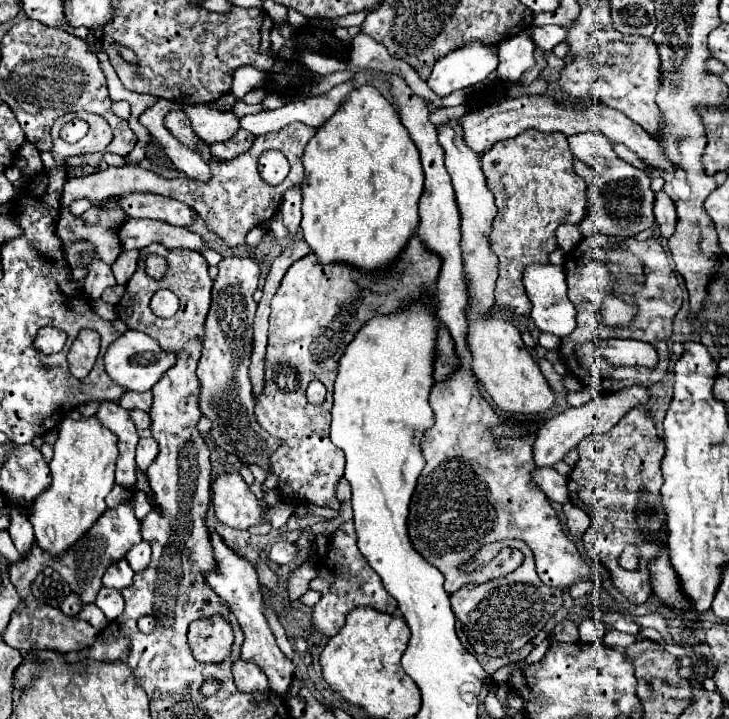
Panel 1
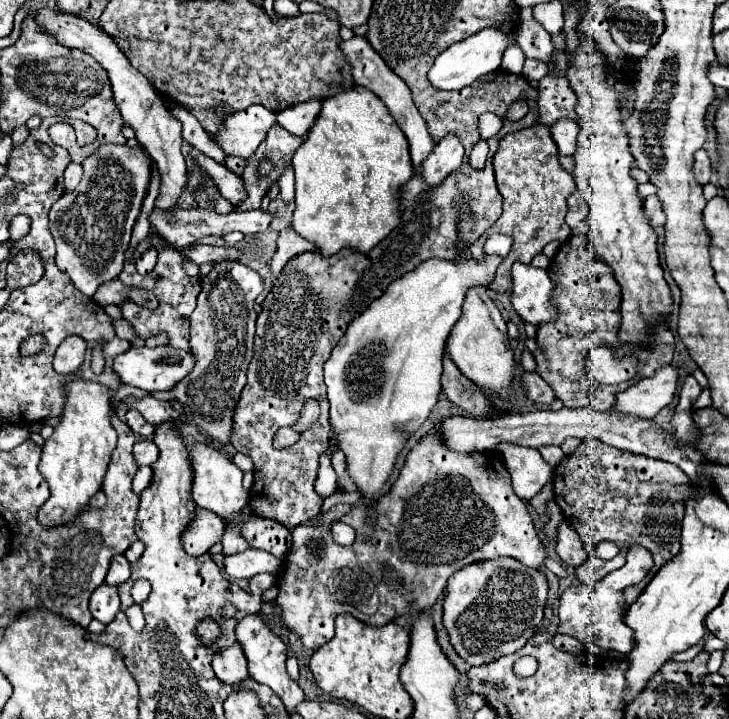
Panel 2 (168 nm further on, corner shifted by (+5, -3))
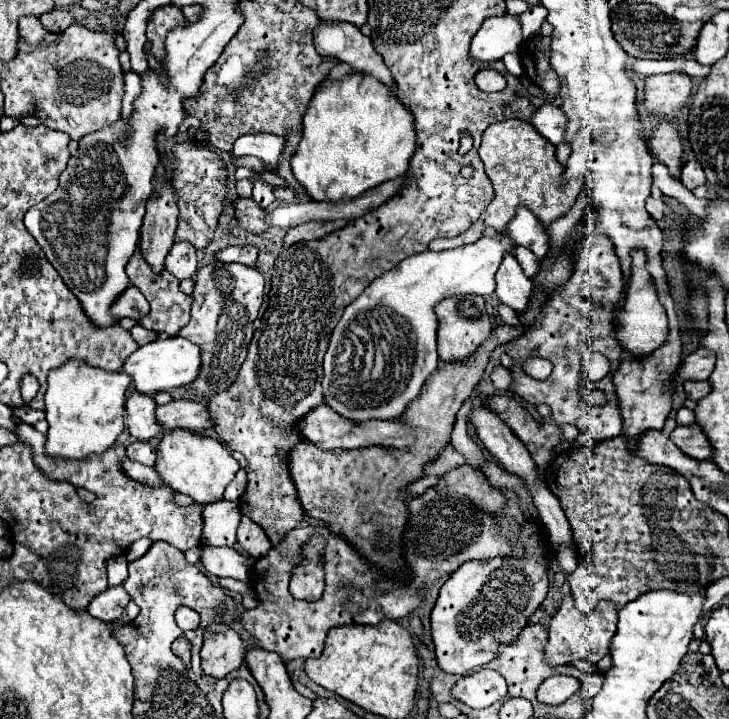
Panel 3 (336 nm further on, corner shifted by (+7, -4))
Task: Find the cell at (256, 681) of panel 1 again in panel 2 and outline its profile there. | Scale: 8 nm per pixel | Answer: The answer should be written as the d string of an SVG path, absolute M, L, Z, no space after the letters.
M236 643L228 649L222 649L214 661L212 661L214 673L220 681L228 683L228 685L236 685L244 679L248 679L248 665L246 665L246 657L242 653L242 647Z

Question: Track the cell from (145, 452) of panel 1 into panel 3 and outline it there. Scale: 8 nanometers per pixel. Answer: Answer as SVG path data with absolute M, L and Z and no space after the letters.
M130 442L126 446L126 454L130 460L140 462L144 466L154 466L156 462L156 448L150 442Z

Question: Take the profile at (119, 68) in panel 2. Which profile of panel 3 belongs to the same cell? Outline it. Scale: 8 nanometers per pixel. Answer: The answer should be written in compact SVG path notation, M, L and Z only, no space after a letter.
M156 180L154 186L158 188L158 198L148 200L146 216L142 224L142 238L140 238L140 254L150 264L154 274L164 270L164 258L174 244L174 230L178 218L178 206L174 188L170 182Z

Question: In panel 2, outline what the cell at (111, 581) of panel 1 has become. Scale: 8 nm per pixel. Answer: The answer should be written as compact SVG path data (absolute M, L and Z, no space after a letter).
M116 555L110 563L110 569L108 569L108 575L106 575L106 585L122 585L124 581L130 579L130 563L126 561L124 555Z

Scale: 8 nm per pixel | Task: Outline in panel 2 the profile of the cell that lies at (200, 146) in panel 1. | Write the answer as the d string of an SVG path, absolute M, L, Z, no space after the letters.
M190 147L190 157L194 159L194 163L196 163L196 167L198 167L200 171L204 171L208 177L212 177L212 181L216 183L220 195L226 197L232 205L240 203L240 201L246 197L242 179L236 177L234 171L230 171L228 167L224 167L224 165L218 163L218 161L214 161L212 157L200 153L196 147Z

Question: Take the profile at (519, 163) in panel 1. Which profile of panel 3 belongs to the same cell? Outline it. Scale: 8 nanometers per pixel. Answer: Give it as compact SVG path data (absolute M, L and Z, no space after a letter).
M514 118L514 120L492 124L482 134L482 144L478 148L478 154L484 160L482 164L486 176L492 182L494 200L470 230L458 234L456 238L432 240L428 244L430 250L446 250L446 248L456 248L456 246L476 242L478 238L482 238L482 230L486 226L492 226L494 230L502 232L506 224L514 218L516 206L530 208L542 220L544 226L550 226L552 220L564 216L570 210L578 192L582 190L582 182L570 182L570 184L564 182L564 166L556 160L554 146L546 138L542 138L530 122L522 122Z

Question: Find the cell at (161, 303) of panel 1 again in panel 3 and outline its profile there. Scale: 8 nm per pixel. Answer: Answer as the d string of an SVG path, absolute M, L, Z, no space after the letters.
M128 286L126 292L114 302L112 306L112 314L118 316L118 318L132 318L138 322L138 318L146 316L150 312L150 306L148 306L148 300L142 294L136 286Z

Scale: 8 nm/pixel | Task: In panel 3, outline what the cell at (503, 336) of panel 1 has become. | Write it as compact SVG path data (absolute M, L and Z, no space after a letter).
M480 295L446 298L440 304L436 304L436 314L438 314L438 356L442 362L454 362L472 356L478 344L482 344L492 332L492 324L484 308L484 298Z

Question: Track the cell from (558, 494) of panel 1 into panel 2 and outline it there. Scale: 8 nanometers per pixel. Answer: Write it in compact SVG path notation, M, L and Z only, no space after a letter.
M500 445L498 451L508 465L514 491L520 499L532 499L550 481L552 467L536 449L520 445Z

